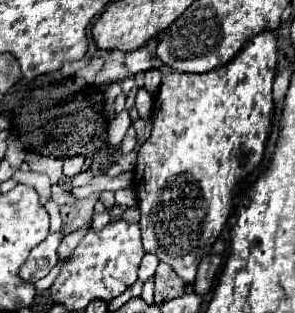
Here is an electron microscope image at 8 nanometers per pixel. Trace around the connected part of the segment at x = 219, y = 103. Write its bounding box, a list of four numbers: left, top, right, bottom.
[134,30,276,284]

